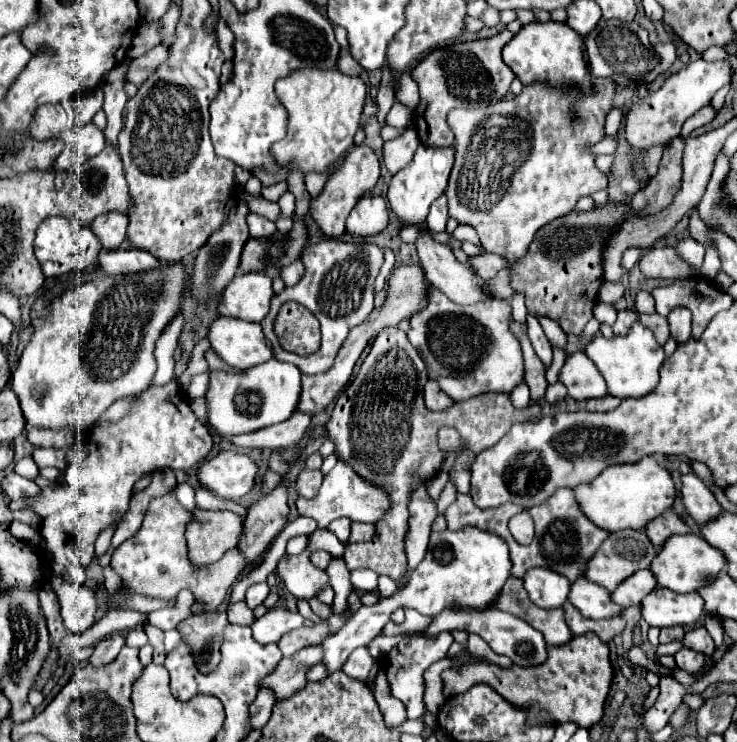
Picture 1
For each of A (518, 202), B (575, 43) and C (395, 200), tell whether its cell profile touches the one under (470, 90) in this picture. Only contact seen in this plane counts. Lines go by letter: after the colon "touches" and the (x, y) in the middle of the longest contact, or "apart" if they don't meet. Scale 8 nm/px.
A: touches (464, 108)
B: touches (502, 58)
C: touches (434, 147)

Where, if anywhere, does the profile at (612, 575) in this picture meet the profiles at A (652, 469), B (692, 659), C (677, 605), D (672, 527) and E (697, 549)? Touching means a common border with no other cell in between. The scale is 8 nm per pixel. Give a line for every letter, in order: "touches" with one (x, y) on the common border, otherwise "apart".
A: touches (627, 528)
B: apart
C: apart
D: touches (649, 539)
E: touches (653, 559)

